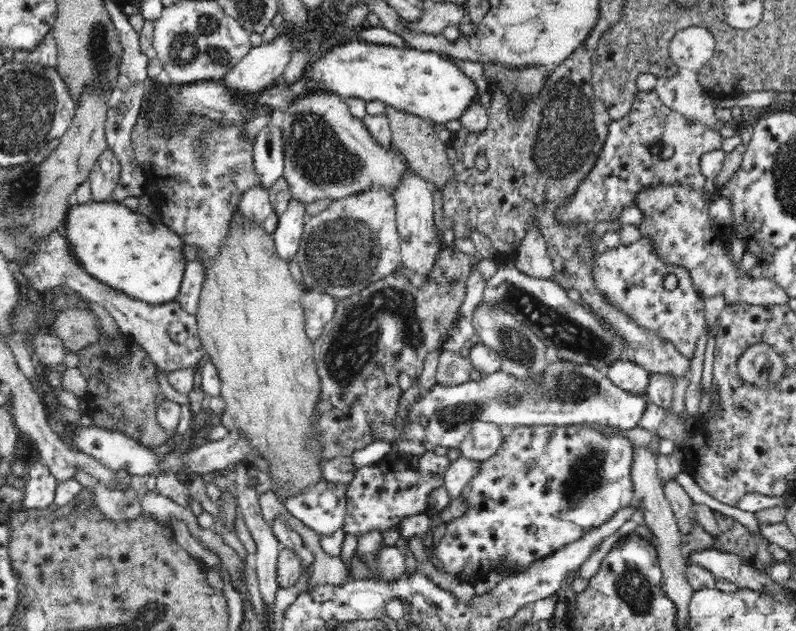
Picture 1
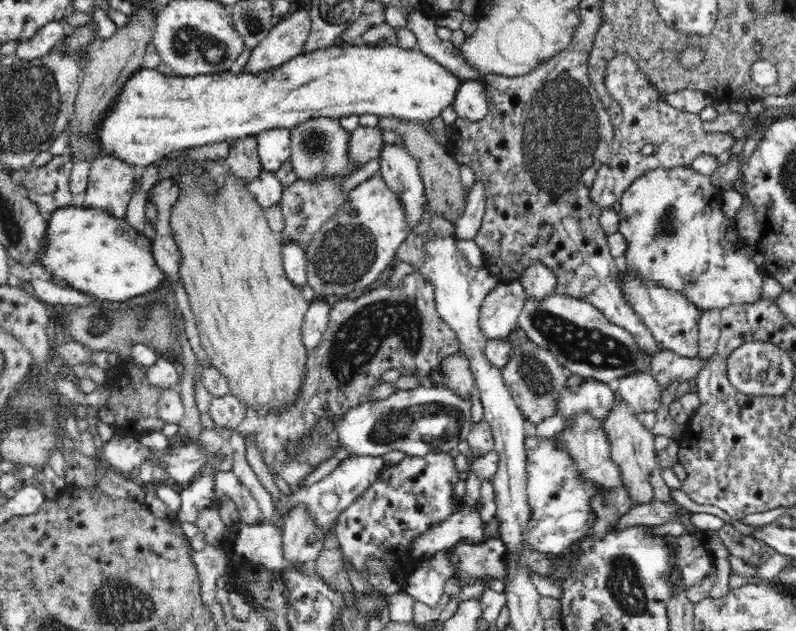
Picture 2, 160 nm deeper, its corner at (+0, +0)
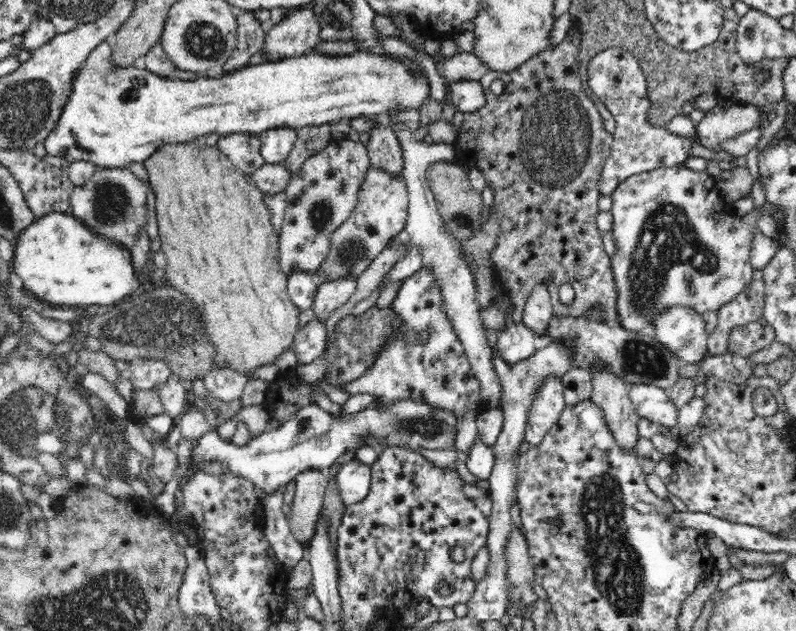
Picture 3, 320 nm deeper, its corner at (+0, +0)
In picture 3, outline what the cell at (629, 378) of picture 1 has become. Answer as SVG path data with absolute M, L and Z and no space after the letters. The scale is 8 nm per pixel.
M651 383L628 385L630 401L640 418L661 426L677 426L679 410L669 399L667 392Z

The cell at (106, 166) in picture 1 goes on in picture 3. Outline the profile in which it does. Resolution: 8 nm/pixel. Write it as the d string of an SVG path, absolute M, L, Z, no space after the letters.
M128 167L98 168L82 186L75 186L70 196L70 213L83 219L91 230L108 235L112 241L134 247L138 234L146 226L146 199L150 187L138 180Z

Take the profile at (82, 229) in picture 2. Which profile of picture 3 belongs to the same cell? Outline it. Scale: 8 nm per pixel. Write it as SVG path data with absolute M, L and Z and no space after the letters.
M50 212L37 218L28 230L24 230L18 243L19 246L14 247L16 249L11 270L20 277L26 292L52 306L66 308L84 304L90 308L93 304L122 304L124 296L134 296L134 291L140 284L132 267L131 248L112 241L108 235L91 230L83 219L70 212Z

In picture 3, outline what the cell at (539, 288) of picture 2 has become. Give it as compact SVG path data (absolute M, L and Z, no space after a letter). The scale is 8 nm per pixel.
M541 279L532 288L532 294L528 294L528 300L526 300L524 312L522 312L522 322L528 328L531 328L537 336L546 334L548 322L550 322L553 314L553 306L547 284L547 279Z

